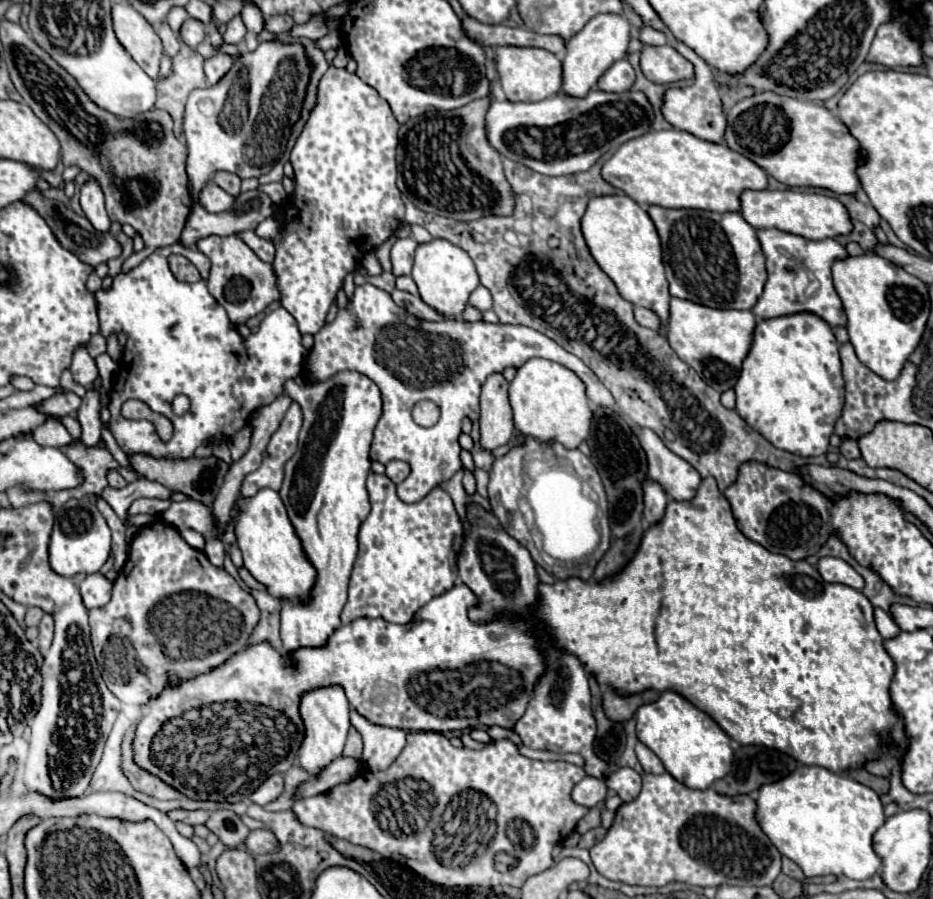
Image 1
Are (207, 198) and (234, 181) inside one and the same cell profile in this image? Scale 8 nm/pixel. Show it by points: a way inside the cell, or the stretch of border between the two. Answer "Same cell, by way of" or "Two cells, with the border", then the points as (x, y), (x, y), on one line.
Two cells, with the border (212, 179), (220, 188), (222, 188), (222, 190), (225, 190), (226, 192), (229, 192), (232, 196), (236, 197)

